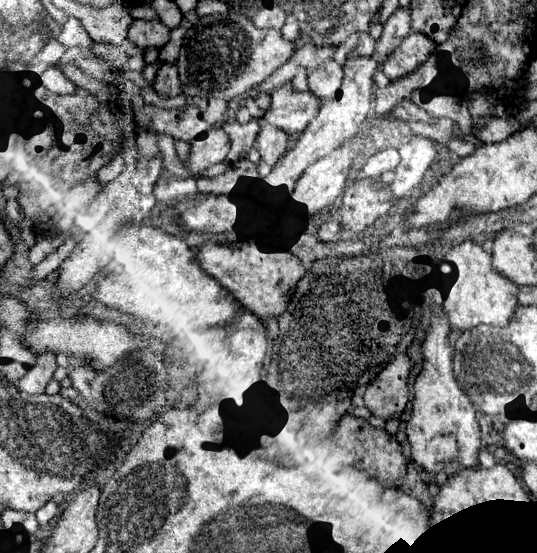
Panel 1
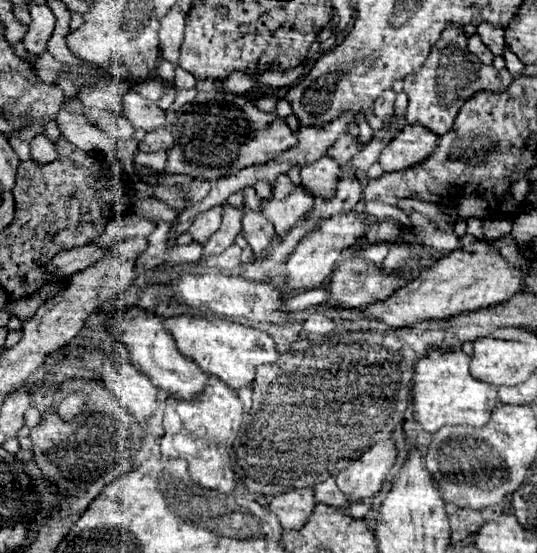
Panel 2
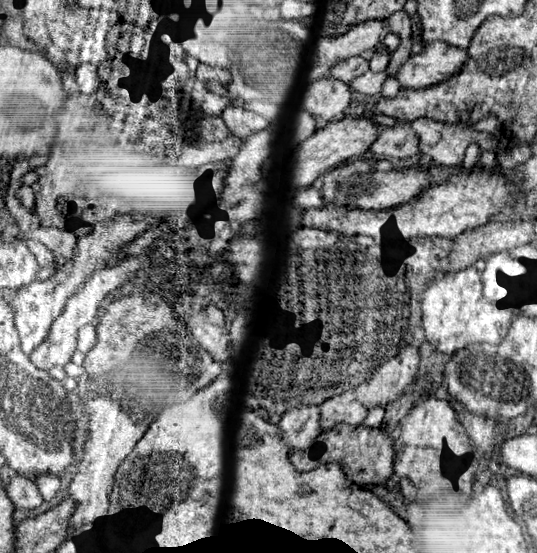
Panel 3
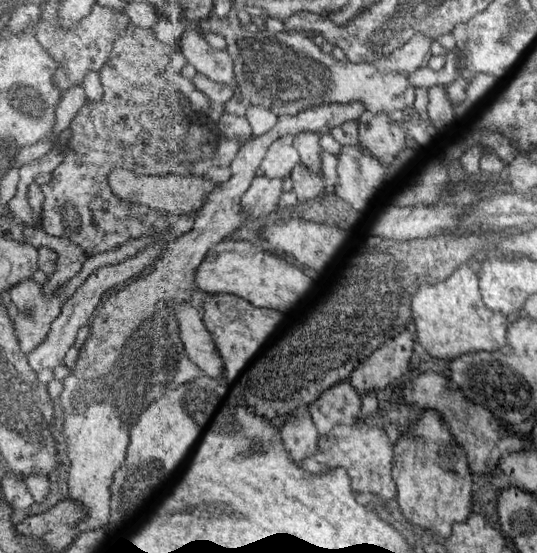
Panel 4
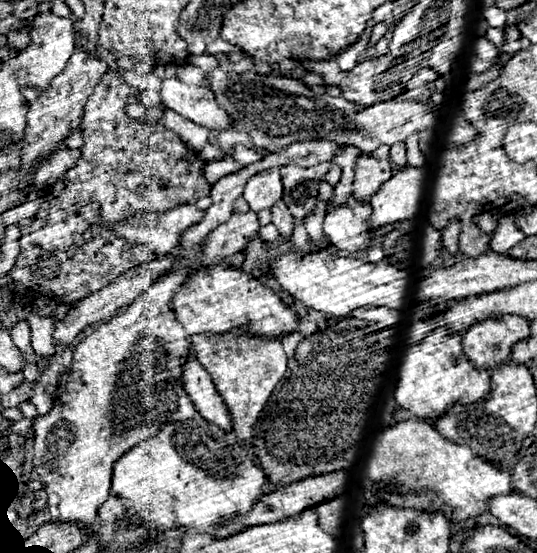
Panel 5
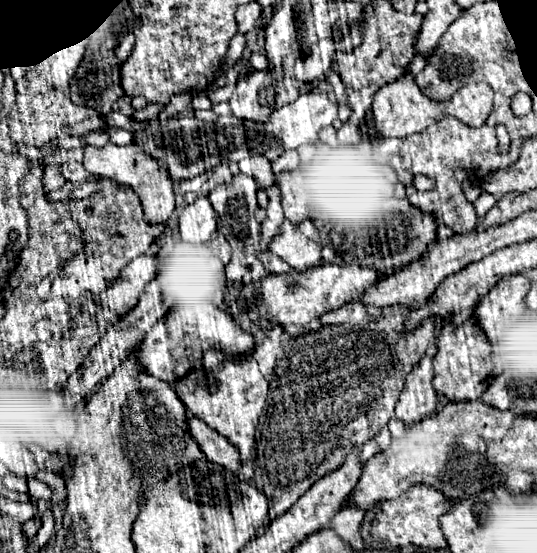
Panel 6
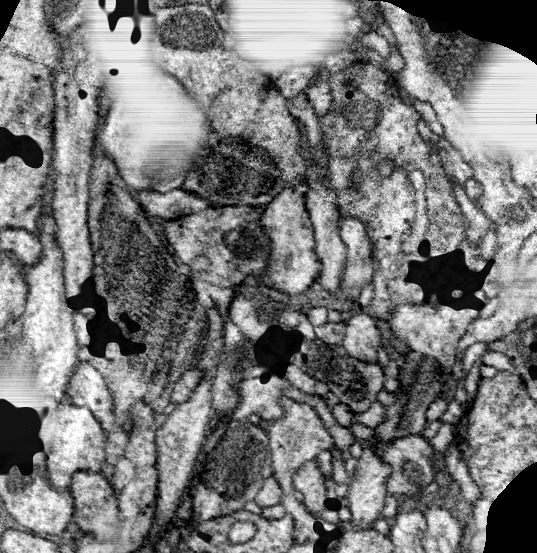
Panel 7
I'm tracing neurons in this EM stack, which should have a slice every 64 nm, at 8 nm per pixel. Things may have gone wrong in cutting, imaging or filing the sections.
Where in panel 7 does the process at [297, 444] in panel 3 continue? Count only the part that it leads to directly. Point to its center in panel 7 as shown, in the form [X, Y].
[27, 247]

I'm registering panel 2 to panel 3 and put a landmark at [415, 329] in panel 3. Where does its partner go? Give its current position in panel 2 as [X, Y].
[401, 416]

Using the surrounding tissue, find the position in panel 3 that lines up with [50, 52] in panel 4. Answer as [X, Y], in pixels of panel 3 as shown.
[43, 56]

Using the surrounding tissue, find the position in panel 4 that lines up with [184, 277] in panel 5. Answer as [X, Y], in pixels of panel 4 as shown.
[205, 245]

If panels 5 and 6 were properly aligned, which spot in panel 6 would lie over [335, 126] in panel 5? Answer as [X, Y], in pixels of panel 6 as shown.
[237, 143]

